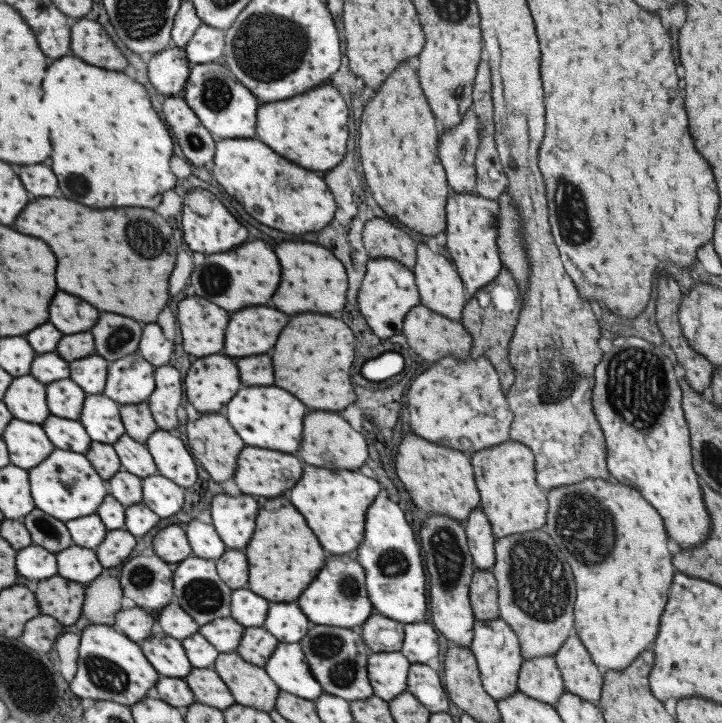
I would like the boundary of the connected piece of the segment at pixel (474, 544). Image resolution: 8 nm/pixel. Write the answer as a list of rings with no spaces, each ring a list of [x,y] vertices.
[[[479,506],[470,510],[462,528],[474,568],[490,569],[495,562],[495,538],[491,533],[489,521]]]

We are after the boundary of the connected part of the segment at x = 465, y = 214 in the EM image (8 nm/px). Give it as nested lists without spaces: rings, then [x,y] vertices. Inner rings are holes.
[[[450,191],[445,203],[445,236],[455,271],[470,296],[483,285],[490,283],[501,270],[499,251],[497,251],[497,212],[496,200],[483,198],[473,192],[456,193]]]

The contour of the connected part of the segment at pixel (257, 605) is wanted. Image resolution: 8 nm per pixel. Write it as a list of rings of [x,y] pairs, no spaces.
[[[249,590],[231,592],[229,614],[242,627],[261,627],[269,602]]]

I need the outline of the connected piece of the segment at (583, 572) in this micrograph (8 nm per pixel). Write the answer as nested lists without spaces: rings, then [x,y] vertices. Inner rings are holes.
[[[581,480],[574,484],[567,484],[555,488],[551,488],[546,491],[546,500],[548,509],[546,513],[545,528],[547,528],[547,534],[551,537],[551,540],[559,549],[559,552],[565,556],[565,560],[569,562],[571,570],[573,570],[573,576],[575,576],[575,588],[577,588],[577,596],[575,596],[575,604],[573,604],[573,616],[575,618],[575,632],[583,646],[587,649],[591,661],[595,663],[597,670],[601,674],[605,671],[621,670],[627,665],[631,664],[635,660],[635,656],[647,648],[647,644],[655,638],[657,634],[657,624],[659,624],[659,616],[663,612],[663,606],[667,602],[667,590],[669,590],[669,584],[671,584],[671,578],[673,578],[673,572],[675,568],[671,566],[671,554],[667,550],[667,534],[663,530],[663,523],[659,514],[649,504],[645,502],[637,490],[625,486],[625,484],[619,484],[619,482],[605,482],[605,480]]]

